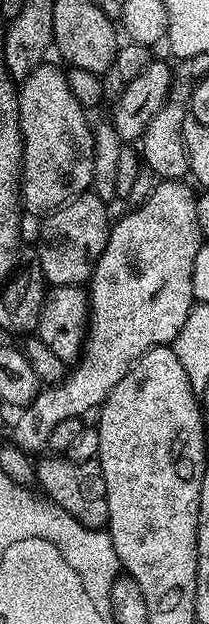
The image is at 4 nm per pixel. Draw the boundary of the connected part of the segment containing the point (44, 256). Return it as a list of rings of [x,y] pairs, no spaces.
[[[96,192],[72,198],[44,219],[37,234],[36,265],[40,266],[46,283],[55,286],[81,286],[93,277],[93,269],[107,248],[111,229],[110,207]]]

